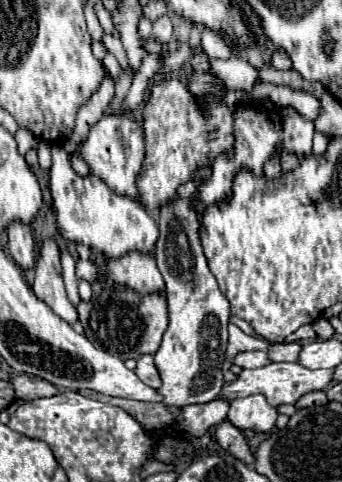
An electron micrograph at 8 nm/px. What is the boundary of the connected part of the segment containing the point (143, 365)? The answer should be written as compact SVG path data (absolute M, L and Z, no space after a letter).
M142 355L142 357L138 359L136 375L138 375L140 381L146 383L148 387L152 387L152 389L158 389L158 387L160 387L160 375L158 375L158 371L156 371L156 365L154 365L152 355Z

